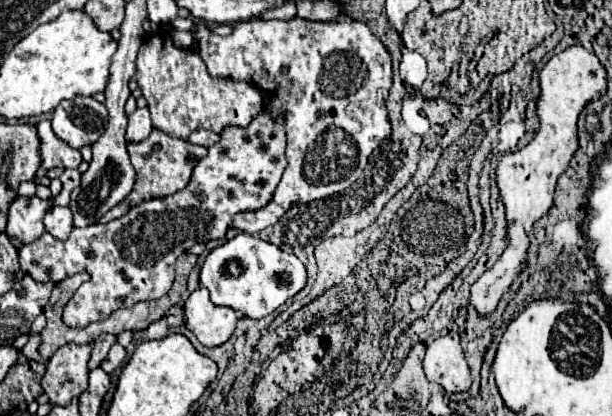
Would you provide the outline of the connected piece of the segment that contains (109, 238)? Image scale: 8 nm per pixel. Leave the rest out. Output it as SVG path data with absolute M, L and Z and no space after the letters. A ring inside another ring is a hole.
M263 108L251 120L251 124L247 128L225 126L219 132L219 136L221 136L221 140L215 142L215 146L207 148L209 150L207 156L197 162L189 184L181 192L141 202L141 204L133 206L125 216L111 220L107 224L73 228L71 238L65 242L61 242L61 240L53 238L49 232L45 232L39 240L25 244L19 250L21 270L37 282L61 282L67 276L73 276L75 272L87 272L91 276L89 284L99 286L99 290L97 290L99 298L97 298L97 292L95 292L95 298L87 298L87 284L81 284L81 288L75 292L75 296L65 306L63 322L67 326L83 328L91 322L101 322L101 320L109 318L109 314L119 308L131 308L137 302L149 302L149 300L161 298L173 286L173 270L175 270L175 260L179 254L187 252L195 242L209 242L209 240L225 238L225 232L231 228L233 216L237 212L249 212L249 210L255 212L269 204L269 200L273 198L273 192L281 180L281 174L287 166L283 114L271 114L271 110ZM91 302L99 302L99 308L91 308Z

